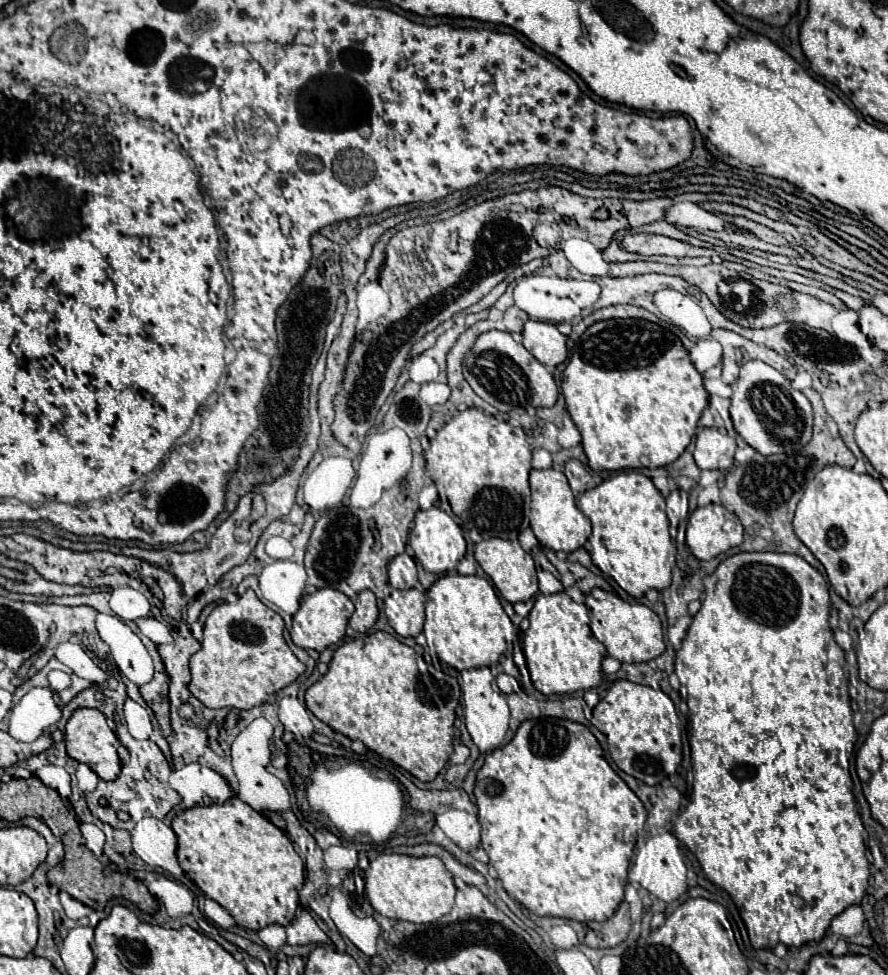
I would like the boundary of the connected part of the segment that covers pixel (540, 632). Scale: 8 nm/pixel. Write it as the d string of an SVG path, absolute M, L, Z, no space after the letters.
M565 592L557 594L539 594L535 598L535 604L529 612L529 628L523 636L523 652L533 686L546 696L563 695L577 692L577 690L589 690L601 684L603 672L601 672L601 660L607 656L605 646L591 636L589 628L589 612L585 604L573 602Z

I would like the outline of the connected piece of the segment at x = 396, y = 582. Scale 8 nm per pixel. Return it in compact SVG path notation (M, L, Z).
M399 554L389 562L389 584L399 590L407 590L417 584L417 566L409 554Z

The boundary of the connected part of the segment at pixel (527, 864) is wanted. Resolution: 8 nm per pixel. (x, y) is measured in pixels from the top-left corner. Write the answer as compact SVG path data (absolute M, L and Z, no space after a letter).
M561 718L525 720L509 744L487 754L483 768L477 772L475 800L479 808L479 822L481 822L481 846L487 850L489 864L495 868L497 878L503 882L509 896L519 900L527 910L531 910L537 916L561 916L561 918L571 918L577 922L591 922L591 920L603 922L605 918L613 916L617 906L623 902L629 860L633 856L637 835L646 822L647 810L643 802L633 794L633 790L621 780L621 776L609 766L597 738L589 732L587 726L571 722L571 720L561 720Z

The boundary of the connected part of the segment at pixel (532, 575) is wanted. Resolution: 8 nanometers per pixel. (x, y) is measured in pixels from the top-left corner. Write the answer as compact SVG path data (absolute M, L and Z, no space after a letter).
M489 538L483 540L481 544L475 546L475 560L479 566L485 570L485 574L493 580L495 588L499 594L509 600L511 604L515 602L525 602L533 598L539 592L535 563L531 554L527 554L519 542L511 540L501 540L501 538Z

